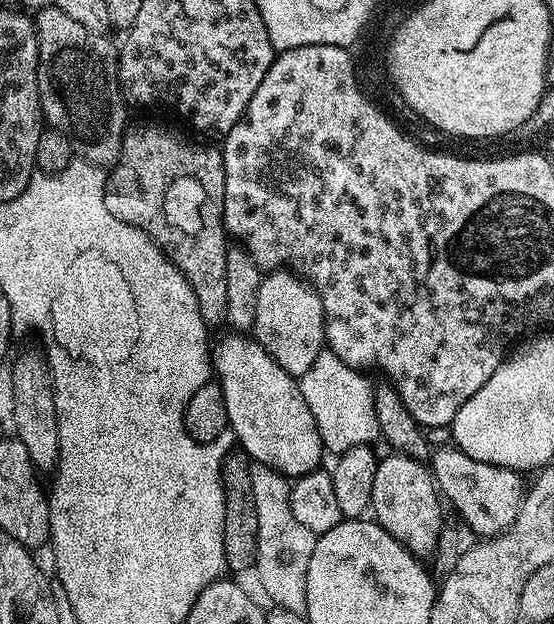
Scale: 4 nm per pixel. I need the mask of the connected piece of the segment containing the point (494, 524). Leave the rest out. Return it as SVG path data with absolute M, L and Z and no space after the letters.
M453 446L433 453L432 471L438 490L448 494L453 511L462 515L461 523L472 529L475 537L498 536L512 526L524 495L523 477L519 473L488 462L476 462L476 458L468 458L468 454Z

